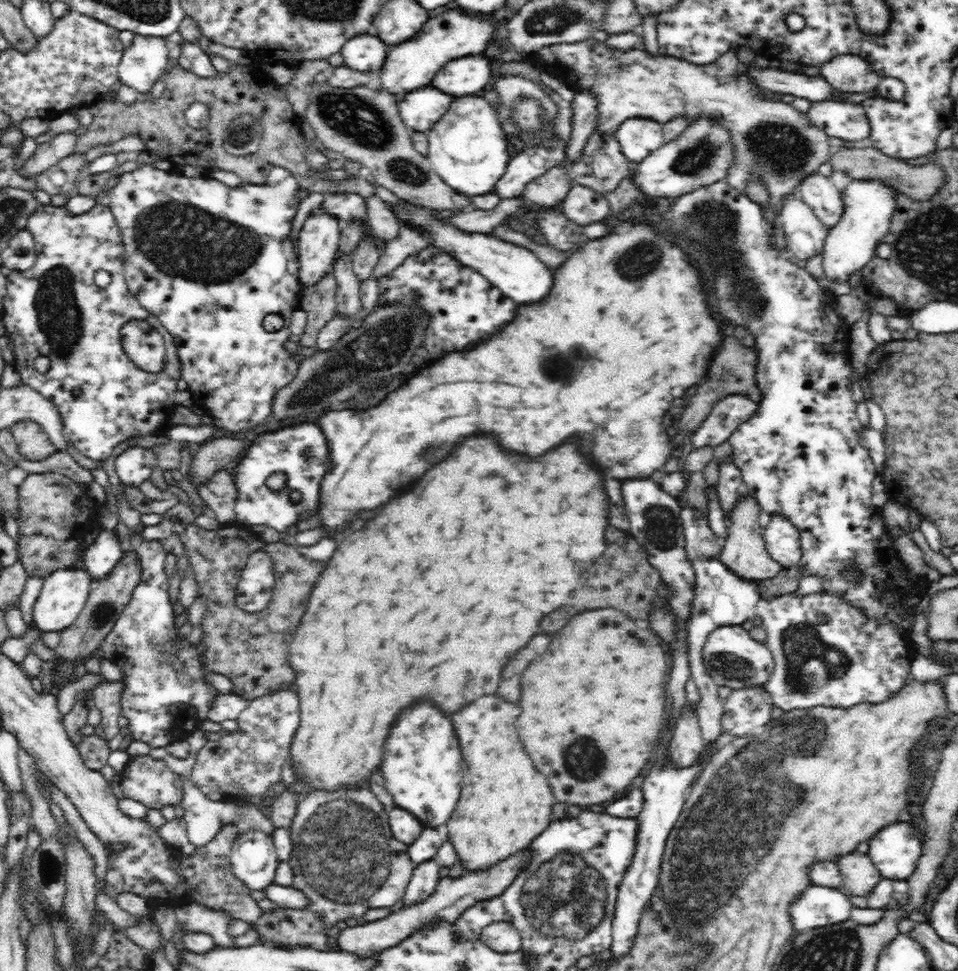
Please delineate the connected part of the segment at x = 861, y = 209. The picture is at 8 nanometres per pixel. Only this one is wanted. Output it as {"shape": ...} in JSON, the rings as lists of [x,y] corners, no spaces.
{"shape":[[[854,179],[844,188],[841,192],[844,212],[840,220],[829,228],[828,238],[824,242],[822,266],[826,277],[838,283],[846,283],[856,270],[870,265],[880,241],[888,234],[890,220],[896,210],[896,191],[880,181],[863,179]]]}

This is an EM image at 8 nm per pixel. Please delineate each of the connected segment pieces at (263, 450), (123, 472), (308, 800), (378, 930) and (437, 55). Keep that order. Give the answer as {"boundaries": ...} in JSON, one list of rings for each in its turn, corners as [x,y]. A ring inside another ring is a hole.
{"boundaries":[[[[304,422],[303,425],[278,430],[276,434],[267,433],[256,436],[248,445],[246,452],[231,466],[234,486],[238,491],[235,504],[236,520],[244,524],[264,524],[279,533],[299,521],[298,516],[306,510],[314,510],[320,502],[320,482],[328,470],[328,445],[322,429],[317,423]],[[274,473],[288,476],[286,488],[274,492],[266,486],[266,480]],[[299,490],[302,498],[293,502],[290,491]]],[[[130,447],[120,453],[115,460],[115,469],[120,482],[137,487],[146,482],[157,466],[154,451],[144,447]]],[[[364,782],[360,790],[340,788],[333,791],[316,790],[315,793],[305,794],[298,803],[289,828],[293,851],[292,858],[287,862],[293,870],[291,887],[302,891],[309,905],[304,910],[277,907],[265,912],[254,928],[265,938],[266,944],[274,947],[283,944],[293,948],[309,946],[314,950],[331,950],[335,947],[328,943],[330,932],[325,932],[324,929],[331,930],[332,926],[342,924],[352,916],[361,917],[370,908],[394,906],[402,899],[416,864],[408,855],[408,845],[395,839],[388,824],[388,813],[376,798],[376,794],[370,790],[368,782]]],[[[524,850],[506,858],[503,862],[488,866],[486,870],[466,872],[466,876],[462,876],[458,880],[450,880],[449,876],[442,878],[427,899],[419,903],[404,905],[395,913],[391,912],[386,918],[374,920],[370,924],[354,925],[354,928],[346,928],[346,930],[342,928],[342,932],[338,932],[340,936],[338,936],[337,949],[352,954],[377,954],[381,950],[396,946],[418,929],[427,928],[428,925],[435,924],[436,921],[454,922],[474,902],[500,896],[500,892],[516,880],[516,874],[520,874],[521,867],[526,866],[530,860],[530,851]]],[[[448,10],[436,18],[430,18],[424,23],[422,30],[406,42],[394,45],[388,52],[388,58],[384,58],[384,66],[381,66],[379,76],[381,78],[382,92],[402,96],[400,92],[410,93],[420,86],[431,84],[432,78],[438,70],[444,68],[448,60],[456,60],[460,56],[470,54],[482,54],[496,36],[496,22],[484,16],[468,14],[462,10]]]]}

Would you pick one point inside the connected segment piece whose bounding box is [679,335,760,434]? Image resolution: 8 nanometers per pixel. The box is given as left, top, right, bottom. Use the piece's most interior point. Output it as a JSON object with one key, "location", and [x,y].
{"location":[732,370]}

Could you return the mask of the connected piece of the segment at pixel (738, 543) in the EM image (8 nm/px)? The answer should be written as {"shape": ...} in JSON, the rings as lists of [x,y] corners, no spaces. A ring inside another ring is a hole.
{"shape":[[[747,493],[744,498],[735,504],[732,511],[732,518],[729,518],[728,536],[722,543],[722,550],[720,552],[720,560],[724,565],[728,566],[730,571],[740,575],[741,578],[749,582],[764,581],[765,579],[775,578],[778,572],[782,571],[784,567],[772,559],[770,553],[766,550],[765,540],[762,535],[762,527],[764,519],[760,505],[752,496]]]}

